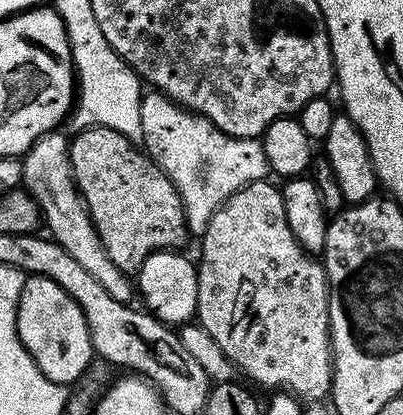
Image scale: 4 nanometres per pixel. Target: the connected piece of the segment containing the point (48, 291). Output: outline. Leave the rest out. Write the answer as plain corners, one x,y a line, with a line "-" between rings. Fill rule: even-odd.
31,275
24,280
18,300
18,335
45,377
64,387
74,384
95,355
84,313
53,279

